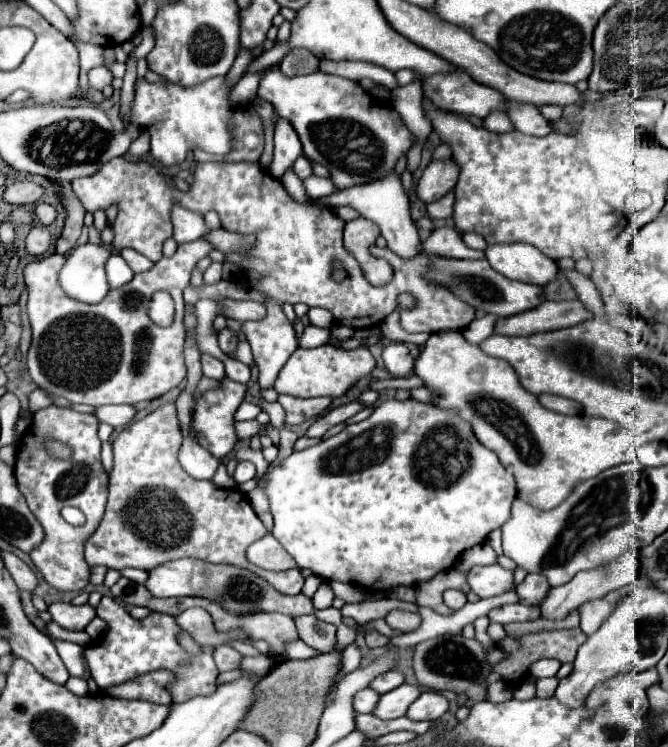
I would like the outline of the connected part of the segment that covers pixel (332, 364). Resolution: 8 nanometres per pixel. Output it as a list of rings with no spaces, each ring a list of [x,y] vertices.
[[[330,344],[312,348],[312,350],[304,350],[298,348],[292,356],[292,360],[288,360],[280,371],[274,388],[280,394],[292,394],[292,396],[300,396],[300,398],[312,398],[312,396],[330,396],[330,398],[338,398],[344,396],[360,378],[368,376],[376,366],[374,356],[368,352],[368,348],[360,348],[360,350],[340,350],[334,348]]]

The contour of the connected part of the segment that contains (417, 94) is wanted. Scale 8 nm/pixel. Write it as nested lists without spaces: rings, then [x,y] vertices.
[[[414,80],[406,86],[390,90],[390,98],[392,98],[394,110],[400,114],[400,118],[404,120],[404,124],[408,126],[408,130],[414,136],[414,144],[408,152],[408,168],[410,168],[410,172],[414,172],[420,164],[420,152],[424,148],[424,142],[426,142],[428,134],[432,132],[432,126],[422,112],[422,98],[424,98],[422,82]]]

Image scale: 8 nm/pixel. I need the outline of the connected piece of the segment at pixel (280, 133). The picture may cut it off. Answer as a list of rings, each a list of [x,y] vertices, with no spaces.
[[[278,118],[274,132],[274,160],[268,168],[270,174],[274,178],[282,178],[284,170],[292,166],[300,154],[302,154],[302,144],[298,140],[294,126],[288,120]]]

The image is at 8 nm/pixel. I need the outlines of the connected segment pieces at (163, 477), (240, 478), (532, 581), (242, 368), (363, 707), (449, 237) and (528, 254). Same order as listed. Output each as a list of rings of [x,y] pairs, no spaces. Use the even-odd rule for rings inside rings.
[[[172,402],[168,404],[162,404],[160,408],[156,408],[154,412],[150,412],[148,416],[128,424],[118,436],[116,440],[112,442],[114,446],[114,466],[112,466],[112,472],[110,472],[110,496],[108,496],[108,504],[106,504],[106,514],[98,526],[98,530],[88,538],[86,542],[86,548],[84,548],[84,554],[86,554],[86,562],[90,566],[106,566],[106,568],[112,568],[112,570],[124,570],[124,568],[140,568],[140,570],[152,570],[164,562],[170,562],[170,560],[178,560],[178,558],[200,558],[200,560],[206,560],[206,562],[214,562],[214,564],[234,564],[234,566],[240,566],[240,568],[248,568],[248,570],[254,570],[252,562],[248,562],[246,558],[246,550],[248,546],[262,538],[266,534],[266,528],[262,524],[262,520],[256,516],[256,512],[252,510],[248,498],[236,488],[218,488],[214,482],[210,480],[194,480],[192,476],[188,476],[188,472],[180,466],[178,462],[178,450],[182,446],[182,430],[180,430],[180,424],[178,424],[178,418],[176,418],[176,406]]]
[[[238,462],[236,470],[234,470],[234,480],[236,480],[238,484],[242,484],[242,482],[252,480],[254,474],[256,474],[256,468],[254,468],[252,462]]]
[[[528,574],[524,578],[524,582],[520,582],[516,586],[520,602],[528,604],[528,606],[538,606],[546,598],[548,590],[550,590],[550,584],[544,578],[544,574]]]
[[[224,356],[222,362],[226,366],[226,376],[228,378],[232,378],[236,382],[242,382],[242,384],[250,382],[250,368],[246,364],[242,364],[242,362],[234,360],[234,358],[228,358],[228,356]]]
[[[364,688],[364,690],[360,690],[360,692],[356,692],[356,698],[354,698],[354,710],[356,712],[364,712],[364,714],[370,714],[372,712],[372,708],[376,706],[376,702],[378,702],[378,694],[374,692],[374,690],[370,690],[370,688]]]
[[[454,226],[434,228],[434,232],[424,242],[424,248],[432,254],[448,258],[484,258],[482,250],[474,250],[464,244],[462,234]]]
[[[526,242],[490,244],[486,248],[486,258],[490,266],[506,278],[538,286],[552,282],[558,272],[558,266],[552,258],[540,254],[540,250],[528,246]]]

